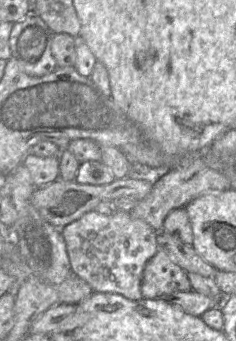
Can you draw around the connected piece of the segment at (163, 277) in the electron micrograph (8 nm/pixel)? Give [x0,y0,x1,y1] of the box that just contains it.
[141,247,191,299]

